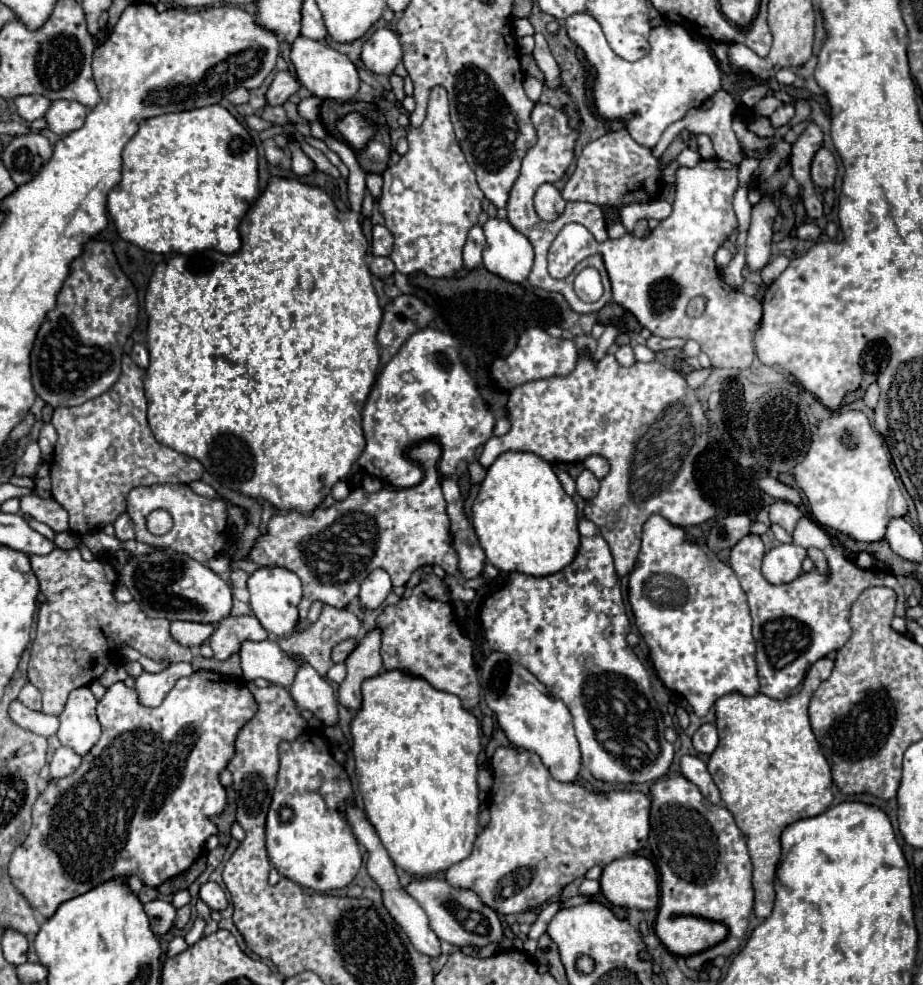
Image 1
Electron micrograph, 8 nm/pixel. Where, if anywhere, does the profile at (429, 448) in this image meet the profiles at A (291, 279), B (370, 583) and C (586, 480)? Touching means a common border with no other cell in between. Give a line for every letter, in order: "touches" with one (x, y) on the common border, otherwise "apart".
A: touches (302, 512)
B: touches (368, 575)
C: apart

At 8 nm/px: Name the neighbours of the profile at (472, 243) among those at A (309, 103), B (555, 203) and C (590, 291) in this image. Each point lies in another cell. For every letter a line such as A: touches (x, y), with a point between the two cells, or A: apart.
A: apart
B: apart
C: apart

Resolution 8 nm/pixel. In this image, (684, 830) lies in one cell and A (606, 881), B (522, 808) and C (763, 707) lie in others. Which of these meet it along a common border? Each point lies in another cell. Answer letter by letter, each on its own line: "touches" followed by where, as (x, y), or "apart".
A: touches (654, 864)
B: touches (649, 821)
C: touches (747, 851)

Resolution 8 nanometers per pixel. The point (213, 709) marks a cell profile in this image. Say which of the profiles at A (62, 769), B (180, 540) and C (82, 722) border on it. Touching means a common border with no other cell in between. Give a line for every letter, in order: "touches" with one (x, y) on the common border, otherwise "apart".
A: touches (70, 774)
B: apart
C: touches (100, 727)

